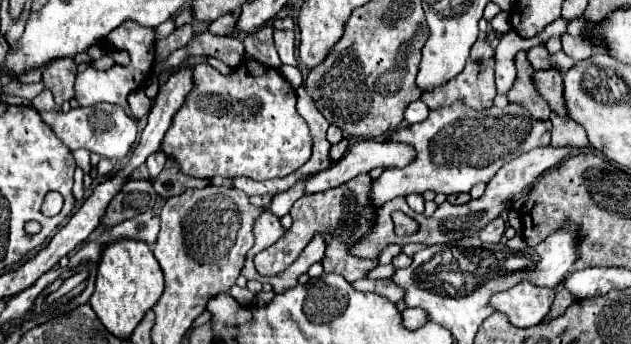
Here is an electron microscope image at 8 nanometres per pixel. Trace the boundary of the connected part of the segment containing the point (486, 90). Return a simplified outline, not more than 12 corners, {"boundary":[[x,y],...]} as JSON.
{"boundary":[[478,61],[446,85],[426,89],[430,109],[462,99],[472,109],[492,105],[494,69]]}

